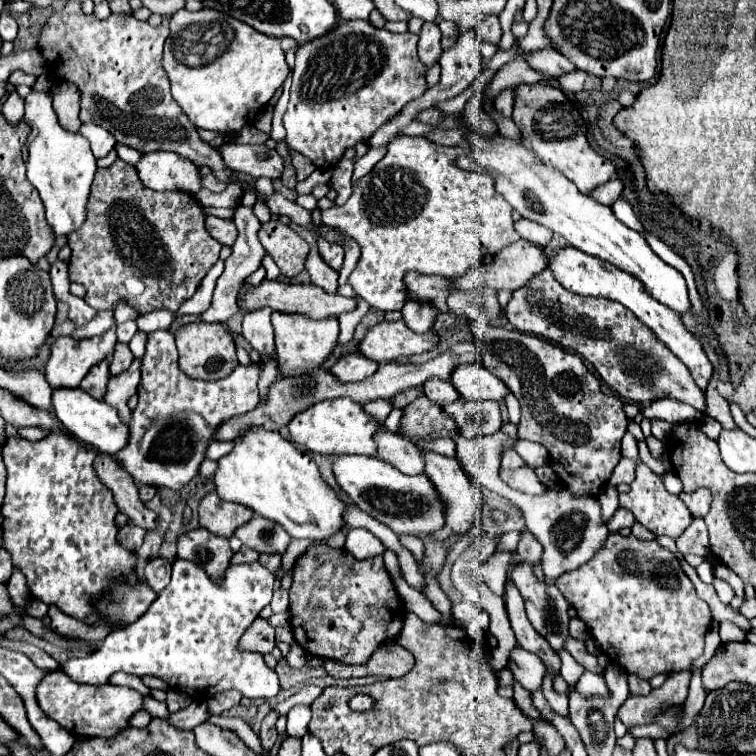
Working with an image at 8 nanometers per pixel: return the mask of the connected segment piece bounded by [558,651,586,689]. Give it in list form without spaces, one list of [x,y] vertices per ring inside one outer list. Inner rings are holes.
[[[558,651],[558,655],[560,655],[560,659],[562,659],[562,667],[560,667],[560,675],[564,677],[564,681],[568,683],[568,687],[572,689],[576,683],[578,683],[578,679],[582,677],[582,673],[586,671],[582,665],[578,665],[576,661],[574,661],[574,657],[570,657],[570,655],[566,655],[566,651]]]

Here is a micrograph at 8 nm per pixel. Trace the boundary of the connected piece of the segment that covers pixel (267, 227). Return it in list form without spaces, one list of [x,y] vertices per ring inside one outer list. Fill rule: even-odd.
[[[268,221],[260,227],[258,239],[268,255],[276,261],[282,275],[294,277],[304,269],[304,261],[310,253],[308,243],[288,225],[280,221]]]

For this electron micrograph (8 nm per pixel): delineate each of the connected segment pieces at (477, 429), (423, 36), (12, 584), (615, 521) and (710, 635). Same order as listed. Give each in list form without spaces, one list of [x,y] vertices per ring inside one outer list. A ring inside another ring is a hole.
[[[460,397],[444,411],[456,421],[456,425],[460,425],[460,435],[466,439],[494,435],[502,427],[500,409],[496,401],[466,401]]]
[[[424,23],[420,29],[420,41],[418,41],[418,55],[424,61],[426,67],[430,67],[434,61],[438,61],[442,47],[440,47],[442,33],[436,23]]]
[[[13,569],[13,573],[8,581],[7,587],[14,605],[20,607],[27,605],[27,600],[29,599],[30,594],[27,593],[29,590],[27,587],[26,578],[19,569]]]
[[[620,507],[606,526],[610,532],[618,532],[622,528],[631,528],[635,521],[633,514],[629,510]]]
[[[713,620],[708,629],[708,633],[706,633],[706,649],[704,649],[704,655],[702,655],[700,659],[696,659],[696,661],[690,665],[690,669],[694,671],[694,669],[702,667],[704,663],[708,663],[708,659],[716,653],[718,647],[720,647],[719,623]]]

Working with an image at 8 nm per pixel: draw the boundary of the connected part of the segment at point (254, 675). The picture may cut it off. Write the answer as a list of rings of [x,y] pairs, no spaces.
[[[176,559],[172,565],[172,581],[170,585],[158,593],[156,601],[150,605],[150,609],[132,625],[124,629],[112,631],[100,645],[98,651],[90,653],[84,659],[70,659],[68,663],[60,665],[62,671],[78,681],[78,683],[90,683],[90,685],[104,685],[108,683],[110,675],[116,671],[126,671],[132,675],[154,675],[162,679],[168,687],[188,693],[194,701],[208,701],[210,697],[224,693],[224,691],[238,691],[244,697],[250,699],[270,699],[280,693],[278,675],[274,669],[270,669],[264,663],[264,657],[260,653],[242,651],[240,649],[240,637],[252,625],[252,621],[260,615],[260,611],[270,603],[272,599],[272,585],[274,575],[264,569],[258,561],[254,563],[242,563],[242,565],[230,565],[224,573],[224,579],[220,583],[212,581],[204,569],[198,565],[192,565],[190,561]]]

